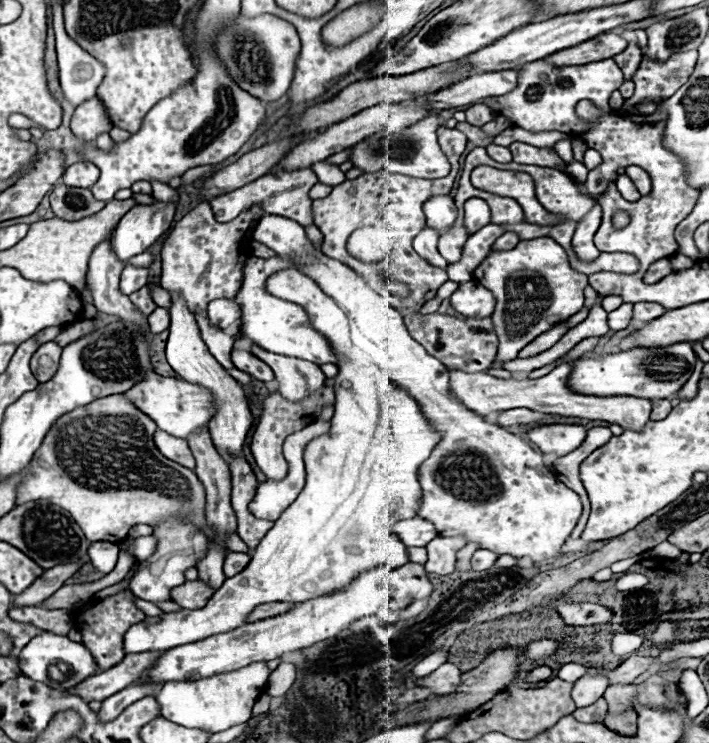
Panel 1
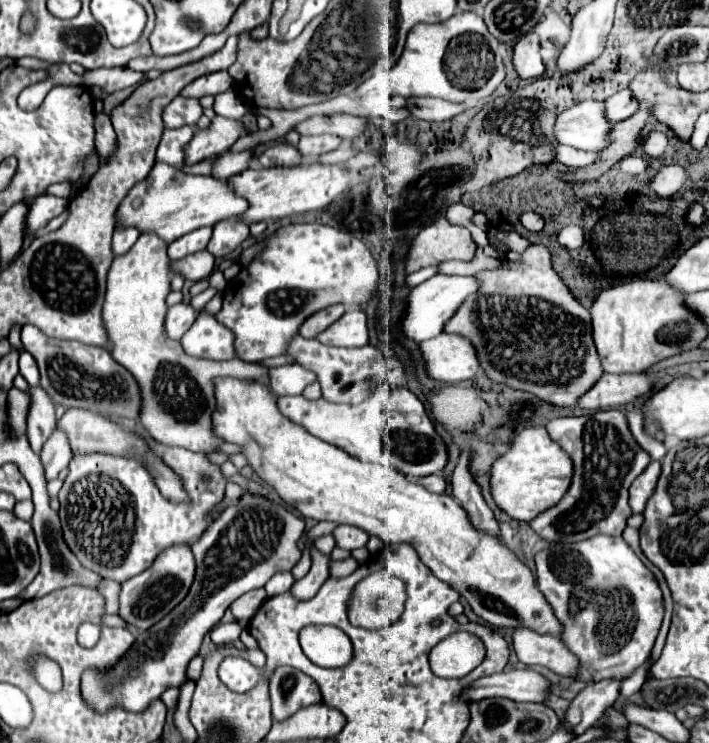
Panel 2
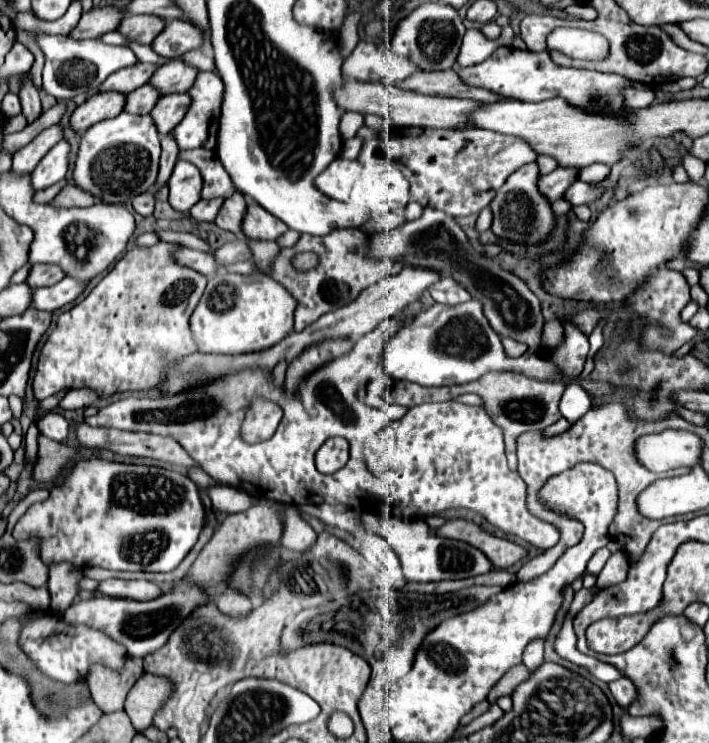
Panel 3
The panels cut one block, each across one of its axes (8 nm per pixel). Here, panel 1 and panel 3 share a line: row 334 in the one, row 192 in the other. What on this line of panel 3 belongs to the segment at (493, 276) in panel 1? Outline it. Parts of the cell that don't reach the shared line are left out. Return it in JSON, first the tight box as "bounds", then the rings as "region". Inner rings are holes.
{"bounds":[490,162,554,244],"region":[[[530,162],[520,166],[520,170],[512,172],[504,186],[498,190],[494,202],[490,204],[494,220],[492,220],[492,232],[496,236],[508,238],[512,242],[524,242],[524,244],[538,244],[548,238],[552,226],[554,226],[554,214],[550,210],[550,202],[540,194],[538,190],[538,164]]]}

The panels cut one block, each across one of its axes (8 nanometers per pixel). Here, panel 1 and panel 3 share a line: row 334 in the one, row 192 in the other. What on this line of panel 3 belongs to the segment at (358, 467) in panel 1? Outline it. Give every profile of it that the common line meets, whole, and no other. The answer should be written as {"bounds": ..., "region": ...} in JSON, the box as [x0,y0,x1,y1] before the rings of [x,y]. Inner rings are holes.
{"bounds":[316,158,360,200],"region":[[[336,158],[318,178],[316,178],[316,186],[320,192],[324,192],[326,196],[334,198],[334,200],[348,200],[348,194],[352,190],[354,180],[360,174],[360,164],[354,160],[344,160],[344,158]]]}

